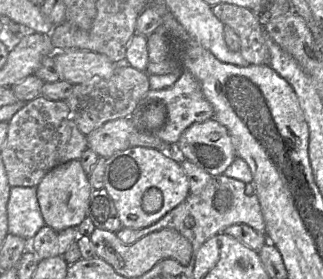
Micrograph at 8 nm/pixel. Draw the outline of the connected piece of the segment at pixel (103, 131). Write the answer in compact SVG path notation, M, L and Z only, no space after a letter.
M131 117L108 121L86 136L88 148L99 157L109 158L130 147L129 138L135 131Z

